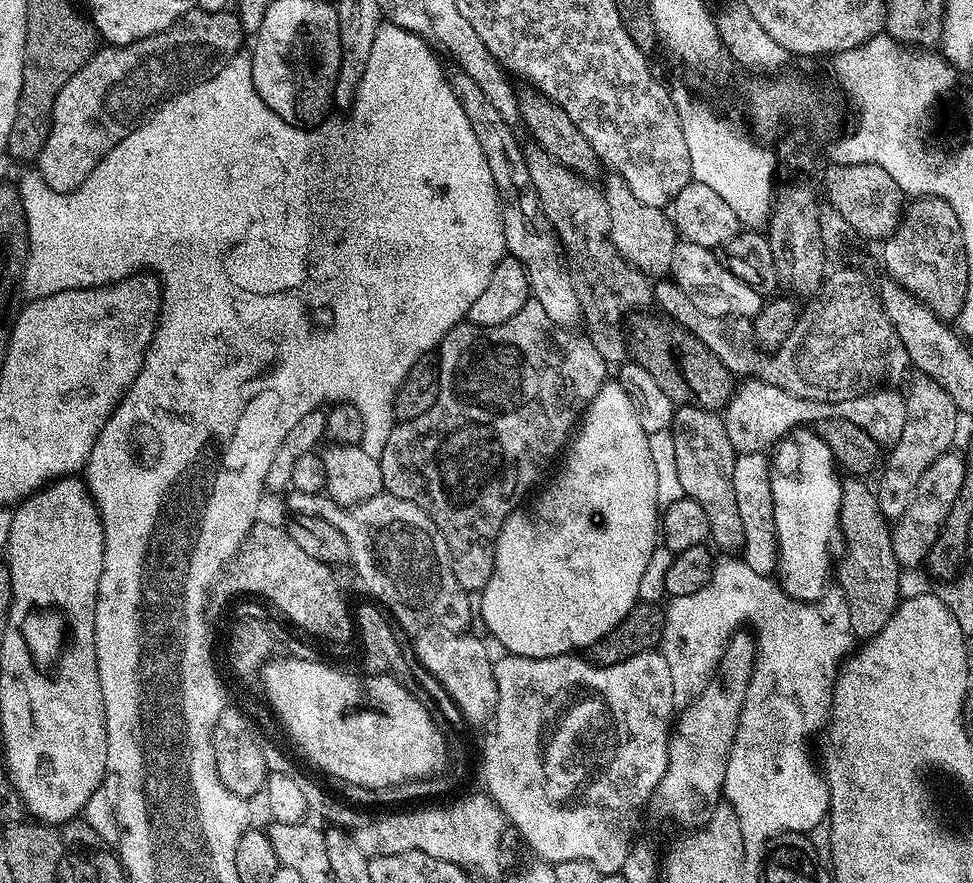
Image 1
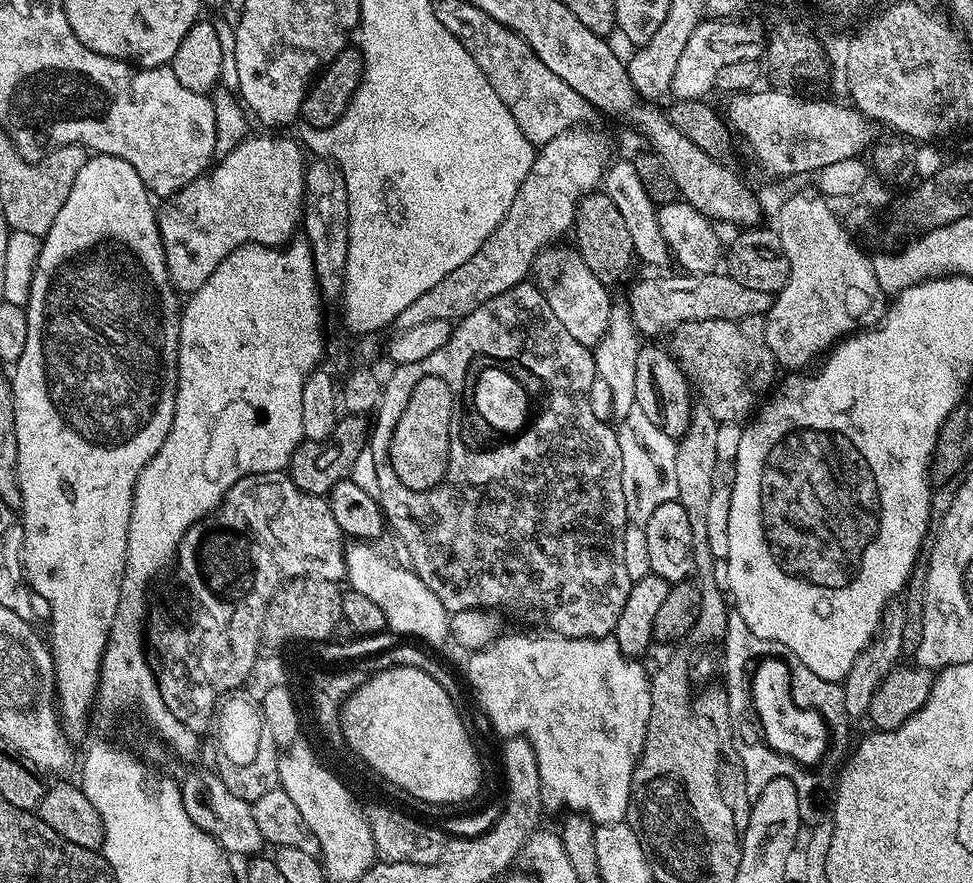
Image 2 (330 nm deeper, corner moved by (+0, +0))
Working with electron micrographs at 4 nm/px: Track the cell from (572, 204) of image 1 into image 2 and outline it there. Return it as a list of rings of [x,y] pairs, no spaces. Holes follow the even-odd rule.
[[[763,315],[738,321],[703,320],[681,324],[671,336],[672,355],[695,386],[699,397],[701,394],[704,398],[703,407],[708,408],[721,425],[727,426],[735,420],[747,421],[759,409],[777,379],[778,365],[766,344]]]

